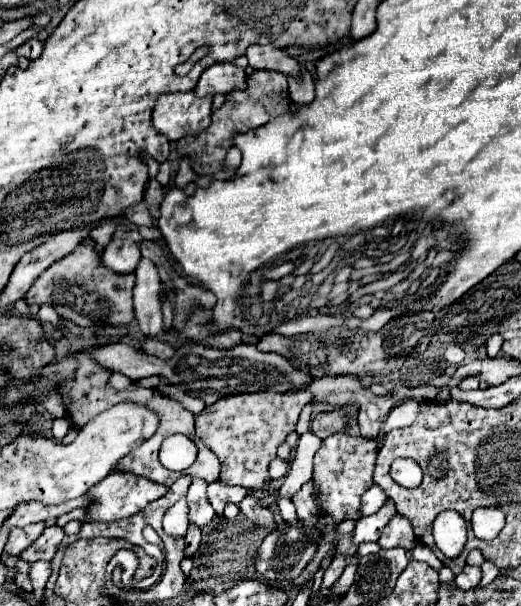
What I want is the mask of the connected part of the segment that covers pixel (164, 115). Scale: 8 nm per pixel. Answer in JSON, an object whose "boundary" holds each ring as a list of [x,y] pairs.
{"boundary":[[[168,92],[158,96],[152,122],[160,134],[168,136],[168,140],[178,140],[190,132],[208,128],[210,112],[212,96],[198,98],[194,92]]]}

